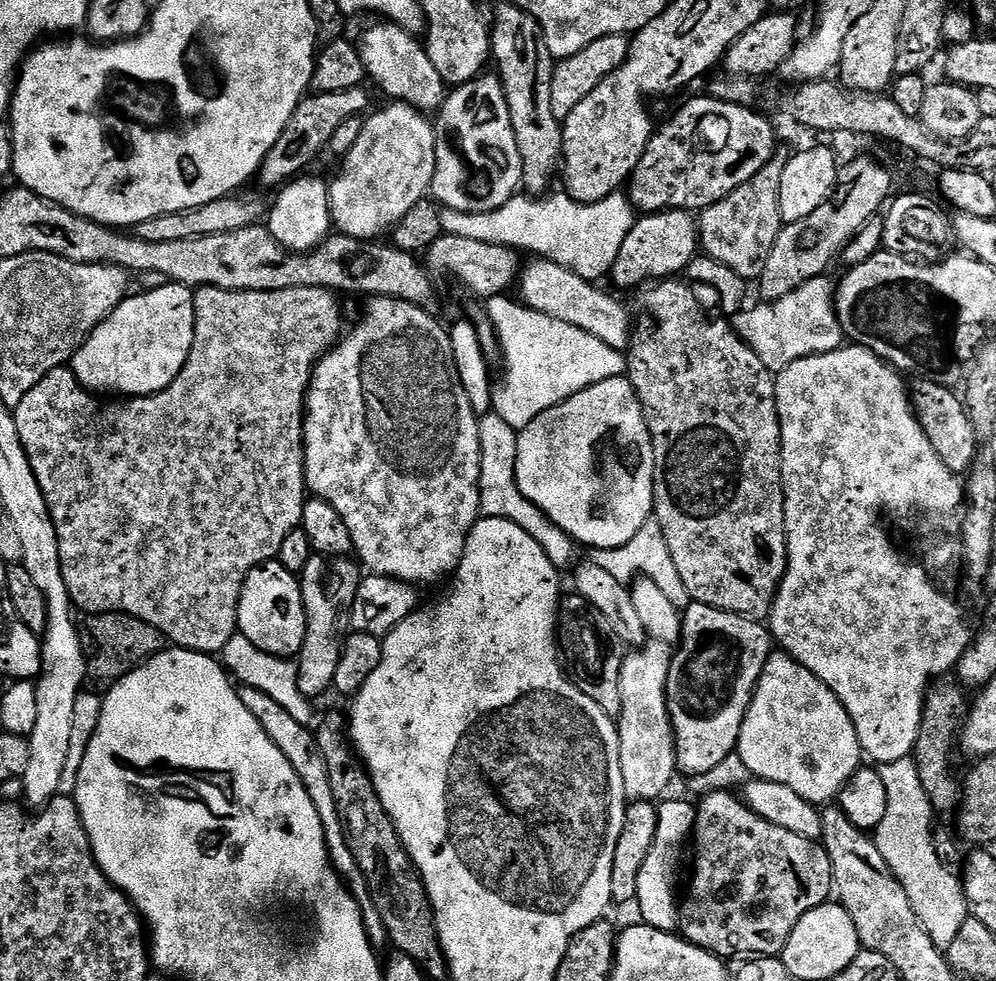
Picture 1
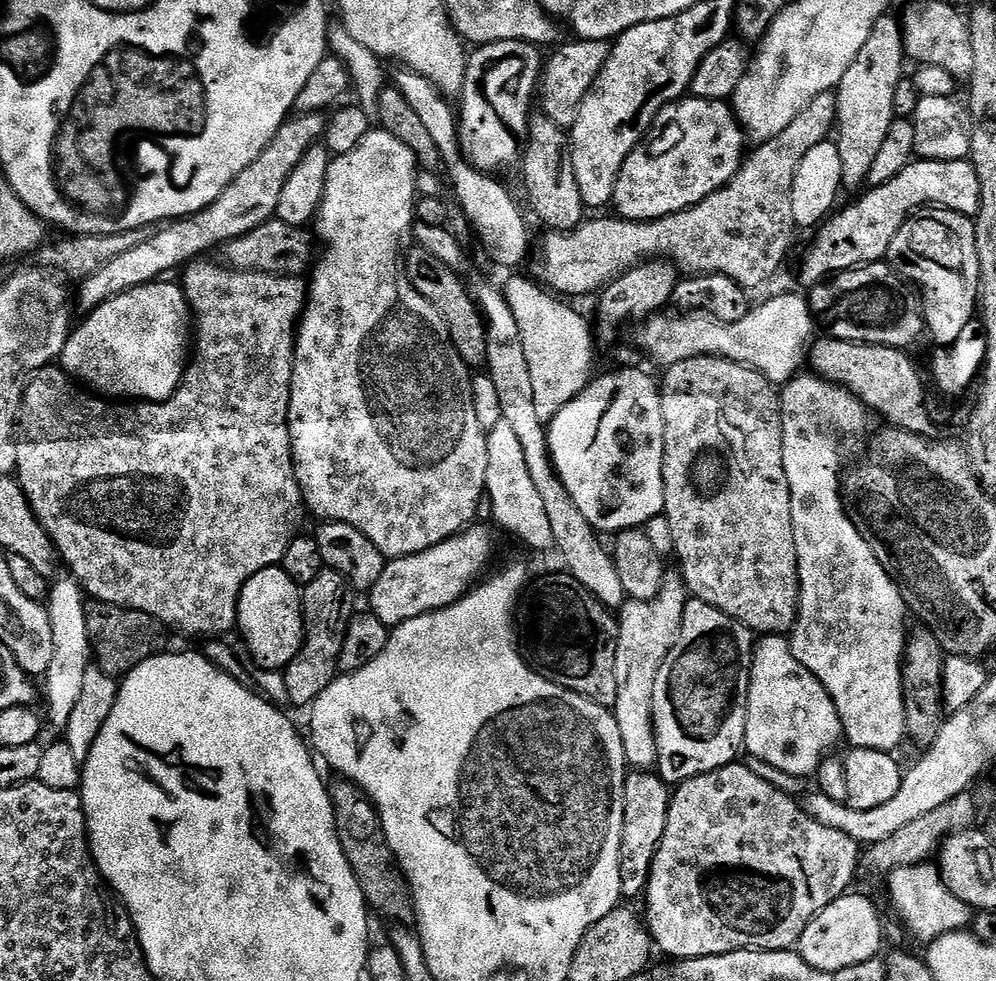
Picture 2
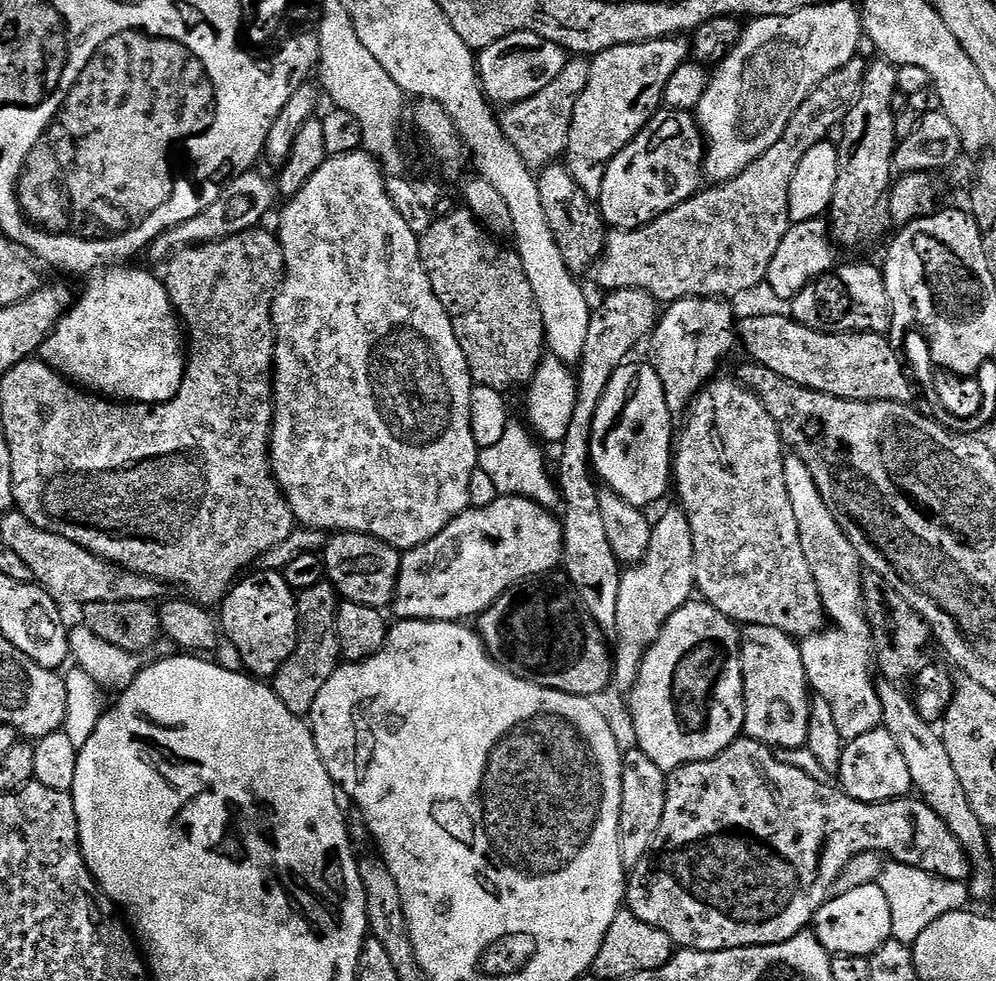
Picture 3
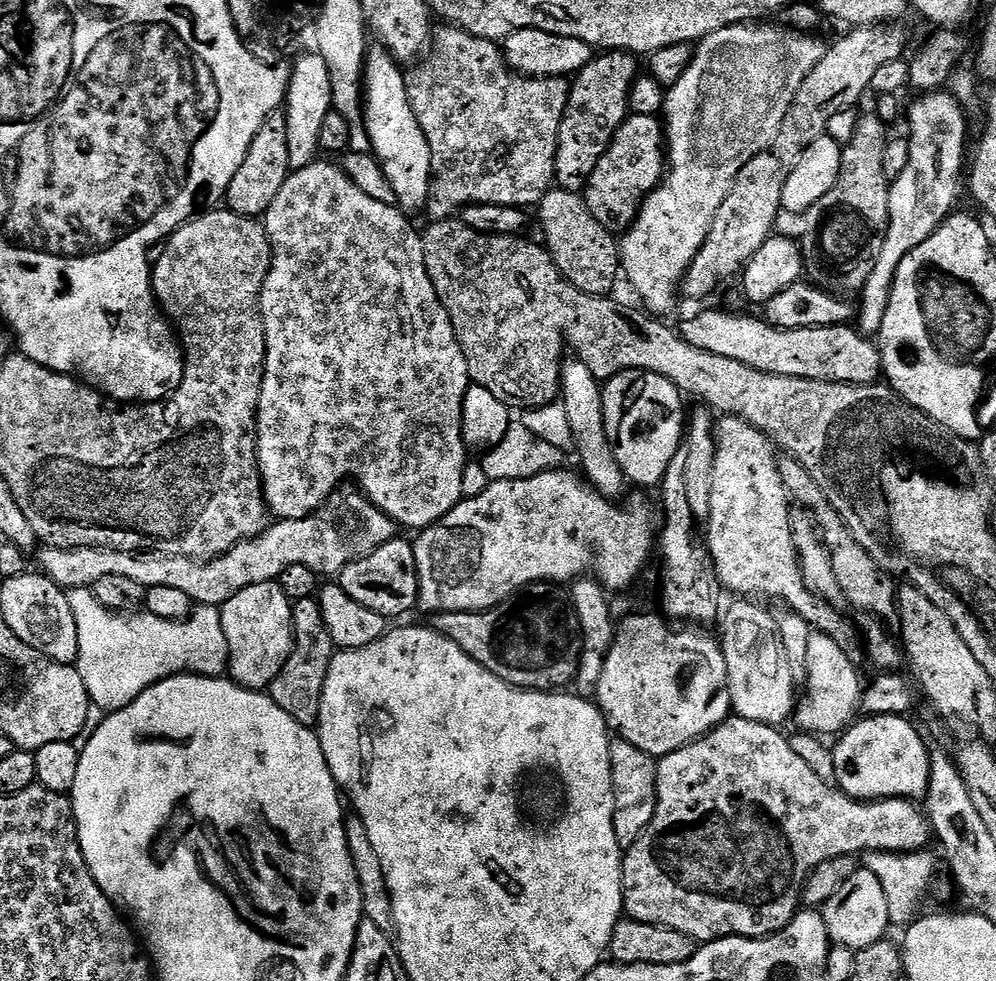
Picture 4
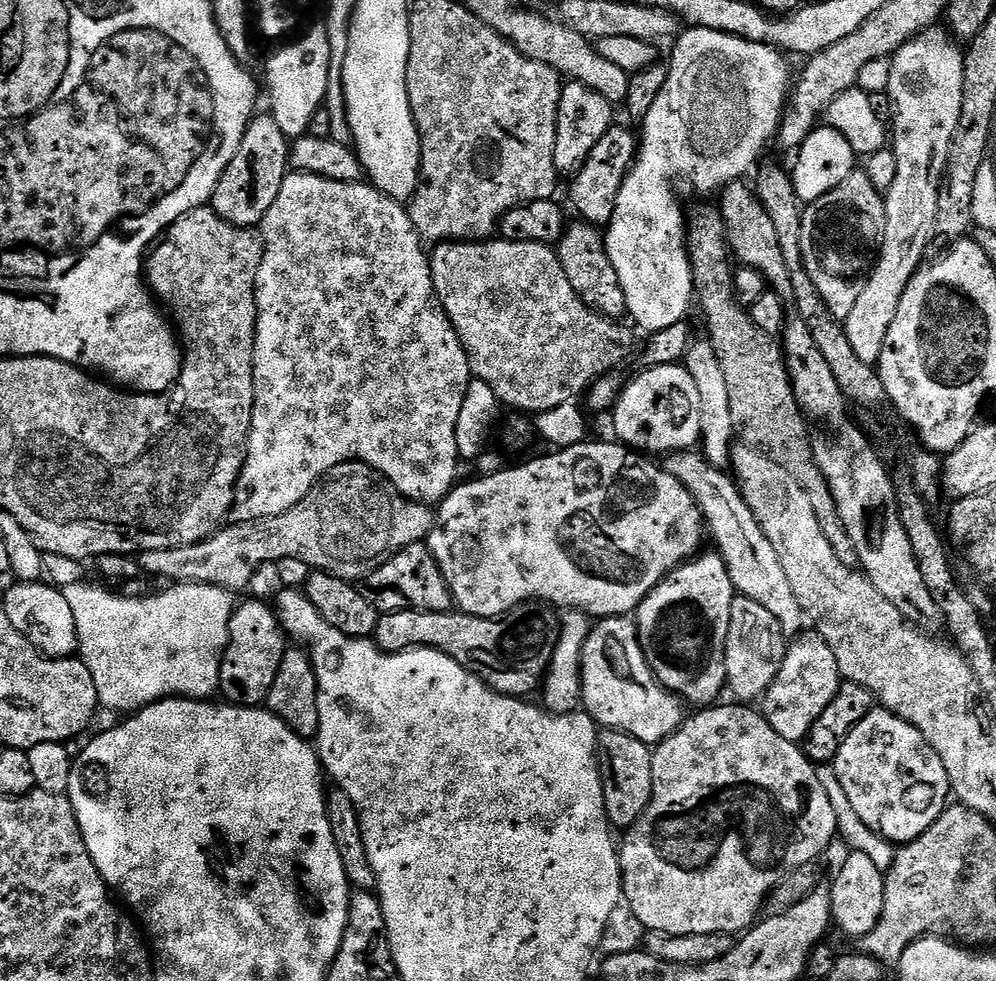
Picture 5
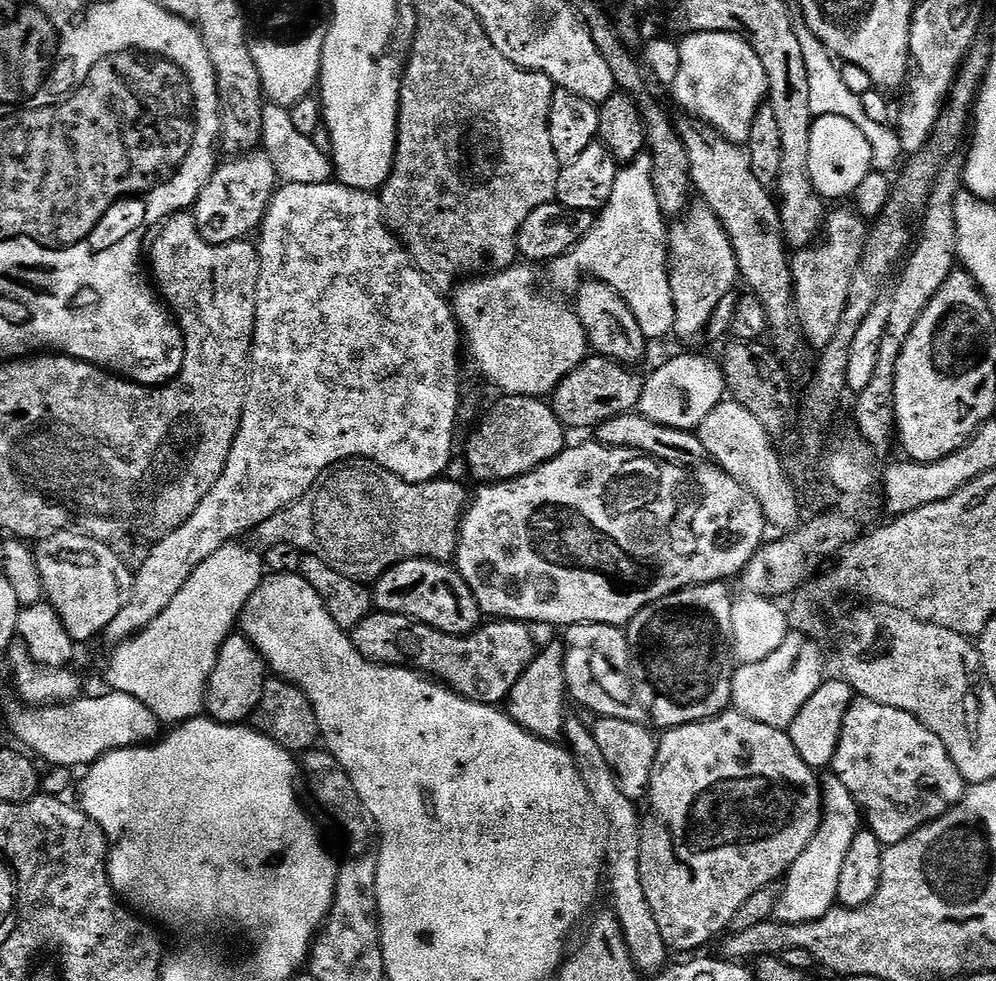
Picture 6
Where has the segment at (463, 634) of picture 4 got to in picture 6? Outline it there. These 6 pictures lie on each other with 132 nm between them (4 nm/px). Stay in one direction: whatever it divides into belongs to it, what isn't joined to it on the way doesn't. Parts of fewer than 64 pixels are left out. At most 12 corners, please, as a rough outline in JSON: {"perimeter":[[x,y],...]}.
{"perimeter":[[374,610],[351,629],[374,664],[503,705],[538,654],[527,623],[451,636]]}

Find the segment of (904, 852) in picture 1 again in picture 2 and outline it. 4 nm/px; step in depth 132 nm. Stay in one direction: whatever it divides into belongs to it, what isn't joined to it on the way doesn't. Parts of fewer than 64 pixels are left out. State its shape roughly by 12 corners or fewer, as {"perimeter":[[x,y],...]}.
{"perimeter":[[939,867],[894,870],[888,896],[921,945],[967,929],[973,909]]}

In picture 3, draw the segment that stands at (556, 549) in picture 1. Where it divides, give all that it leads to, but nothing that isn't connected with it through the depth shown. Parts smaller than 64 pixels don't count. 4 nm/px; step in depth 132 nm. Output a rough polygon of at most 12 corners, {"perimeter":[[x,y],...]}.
{"perimeter":[[509,419],[478,468],[502,496],[556,510],[559,487],[533,433]]}

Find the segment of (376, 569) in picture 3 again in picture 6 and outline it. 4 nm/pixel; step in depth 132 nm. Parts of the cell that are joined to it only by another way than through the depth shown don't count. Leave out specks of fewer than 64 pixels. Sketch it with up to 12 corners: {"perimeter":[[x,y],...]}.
{"perimeter":[[407,560],[370,588],[375,611],[451,636],[482,624],[451,563]]}

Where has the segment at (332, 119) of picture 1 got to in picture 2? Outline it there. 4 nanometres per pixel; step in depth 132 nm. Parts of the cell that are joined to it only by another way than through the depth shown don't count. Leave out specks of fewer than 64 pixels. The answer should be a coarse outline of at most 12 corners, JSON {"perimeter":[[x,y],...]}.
{"perimeter":[[324,112],[289,115],[213,204],[79,281],[90,313],[273,219]]}

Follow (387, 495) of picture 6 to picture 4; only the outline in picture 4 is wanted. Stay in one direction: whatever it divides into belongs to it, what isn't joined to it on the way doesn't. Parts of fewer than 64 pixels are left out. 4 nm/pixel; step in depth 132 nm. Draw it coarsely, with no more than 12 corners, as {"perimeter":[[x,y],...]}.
{"perimeter":[[352,486],[212,560],[39,549],[59,588],[109,574],[223,606],[290,566],[332,578],[397,539]]}

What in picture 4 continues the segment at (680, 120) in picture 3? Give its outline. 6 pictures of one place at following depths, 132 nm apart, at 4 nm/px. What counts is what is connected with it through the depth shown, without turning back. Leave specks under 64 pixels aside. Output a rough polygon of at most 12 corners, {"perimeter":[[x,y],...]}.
{"perimeter":[[657,117],[622,122],[582,195],[613,234],[666,175]]}

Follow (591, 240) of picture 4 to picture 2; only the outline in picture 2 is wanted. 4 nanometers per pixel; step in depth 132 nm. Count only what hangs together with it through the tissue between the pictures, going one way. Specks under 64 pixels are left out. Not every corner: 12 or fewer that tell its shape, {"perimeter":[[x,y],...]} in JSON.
{"perimeter":[[528,121],[524,192],[553,232],[586,219],[570,136]]}

